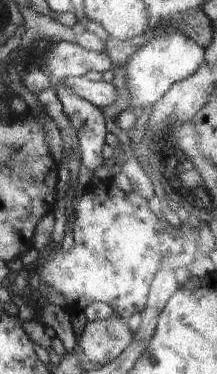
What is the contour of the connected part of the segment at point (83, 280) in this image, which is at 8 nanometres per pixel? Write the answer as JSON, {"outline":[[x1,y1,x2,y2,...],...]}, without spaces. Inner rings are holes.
{"outline":[[113,179,92,181,83,189,83,196,76,205,76,223,73,225,74,244,69,252,60,248,56,257,45,267,34,268,41,275,41,283,63,295,73,313,86,311,94,302,109,303,117,315,129,320,136,313,147,309,151,297,152,283,163,267,164,258,179,256,186,249,186,237,182,228,173,227,158,217,149,199,136,191,123,191]]}

